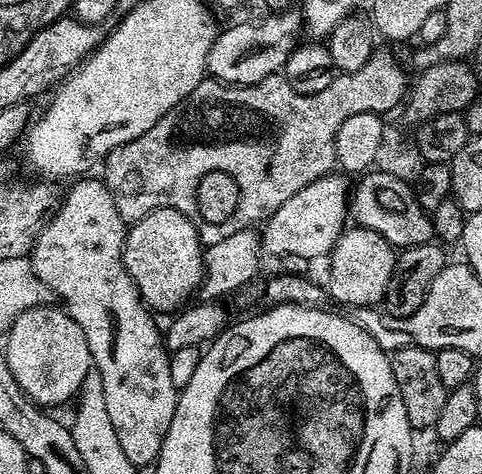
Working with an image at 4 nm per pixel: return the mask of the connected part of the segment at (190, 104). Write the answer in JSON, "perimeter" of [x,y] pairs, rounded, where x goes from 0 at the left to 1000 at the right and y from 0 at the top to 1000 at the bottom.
{"perimeter":[[[778,105],[772,122],[763,122],[763,131],[755,131],[755,139],[747,139],[747,148],[695,158],[693,169],[680,173],[680,181],[672,181],[672,190],[637,203],[622,203],[585,156],[558,160],[529,177],[467,179],[459,169],[423,165],[415,173],[415,181],[407,181],[407,190],[398,190],[398,198],[390,198],[390,207],[382,207],[357,232],[349,232],[349,241],[340,241],[340,249],[332,249],[324,257],[324,266],[315,266],[315,274],[299,274],[299,283],[290,283],[290,291],[241,308],[222,325],[216,340],[216,352],[220,352],[216,386],[241,426],[241,443],[249,443],[253,462],[263,468],[299,460],[326,439],[355,439],[394,462],[407,477],[411,500],[419,506],[421,517],[434,519],[448,511],[465,511],[465,502],[473,502],[473,494],[490,494],[490,485],[521,479],[529,470],[525,464],[550,466],[575,439],[589,435],[589,426],[598,426],[598,418],[606,418],[606,409],[614,409],[614,401],[631,401],[631,392],[656,384],[666,371],[687,369],[695,361],[693,293],[697,274],[705,274],[705,257],[730,249],[730,241],[793,238],[832,222],[844,194],[846,165],[842,169],[840,148],[826,137],[826,127],[813,112],[793,110],[793,105]]]}

